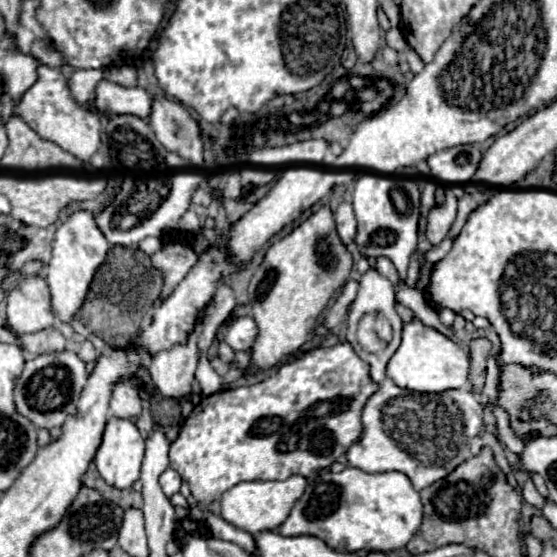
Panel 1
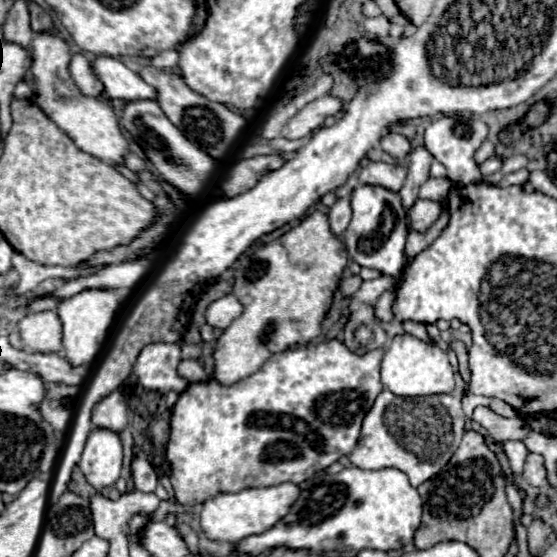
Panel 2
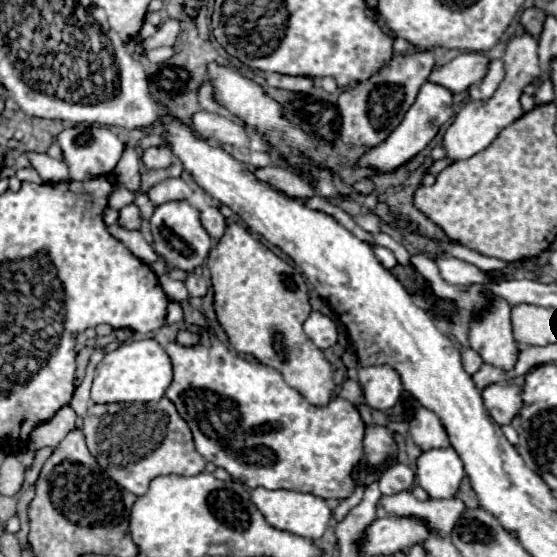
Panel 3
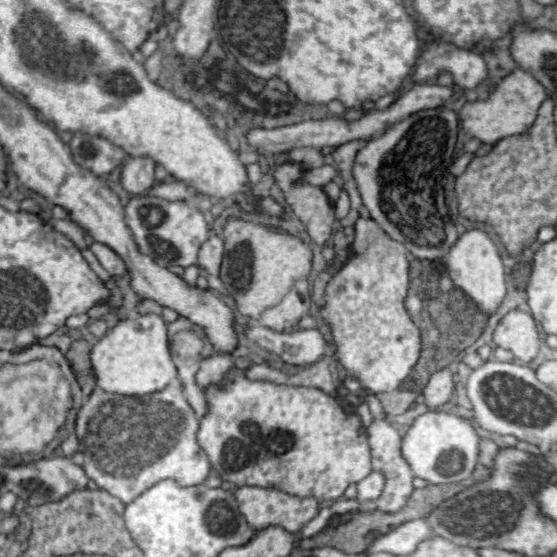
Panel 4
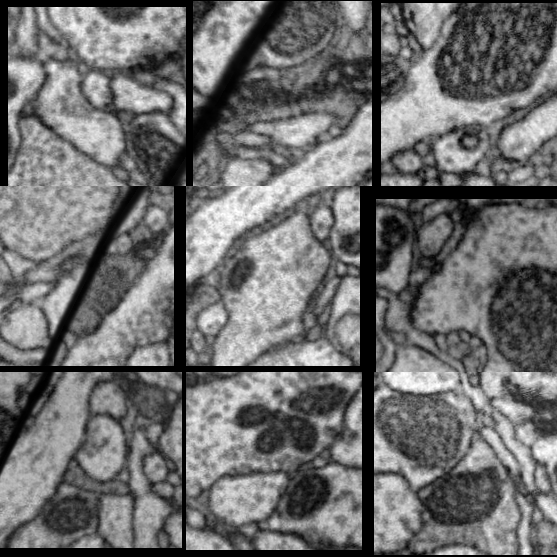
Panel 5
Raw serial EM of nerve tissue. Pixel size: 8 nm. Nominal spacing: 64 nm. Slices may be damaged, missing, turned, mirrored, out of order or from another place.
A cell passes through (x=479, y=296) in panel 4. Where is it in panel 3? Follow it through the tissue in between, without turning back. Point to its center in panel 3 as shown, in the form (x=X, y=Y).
(x=491, y=337)

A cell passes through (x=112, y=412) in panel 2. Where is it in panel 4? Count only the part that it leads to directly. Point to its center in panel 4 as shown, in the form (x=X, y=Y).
(x=439, y=387)

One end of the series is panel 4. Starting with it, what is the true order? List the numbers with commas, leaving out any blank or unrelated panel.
4, 1, 5, 2, 3

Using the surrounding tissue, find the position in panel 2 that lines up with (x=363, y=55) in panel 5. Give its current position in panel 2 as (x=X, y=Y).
(x=349, y=37)

